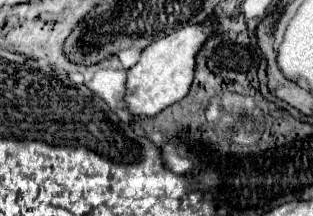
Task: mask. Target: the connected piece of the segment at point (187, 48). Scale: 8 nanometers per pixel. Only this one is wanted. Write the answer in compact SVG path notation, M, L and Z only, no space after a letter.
M206 21L198 25L188 25L148 45L142 51L138 63L126 73L126 93L118 101L118 109L128 111L132 117L154 117L162 109L180 101L188 93L190 83L194 79L194 57L212 33L214 27Z

